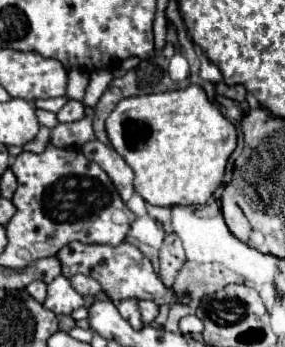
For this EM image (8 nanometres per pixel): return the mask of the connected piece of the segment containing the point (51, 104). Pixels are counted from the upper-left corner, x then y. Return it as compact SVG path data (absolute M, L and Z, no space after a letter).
M57 97L57 99L37 99L37 101L33 103L33 107L35 107L35 109L45 109L45 111L57 113L67 101L69 101L67 97Z

